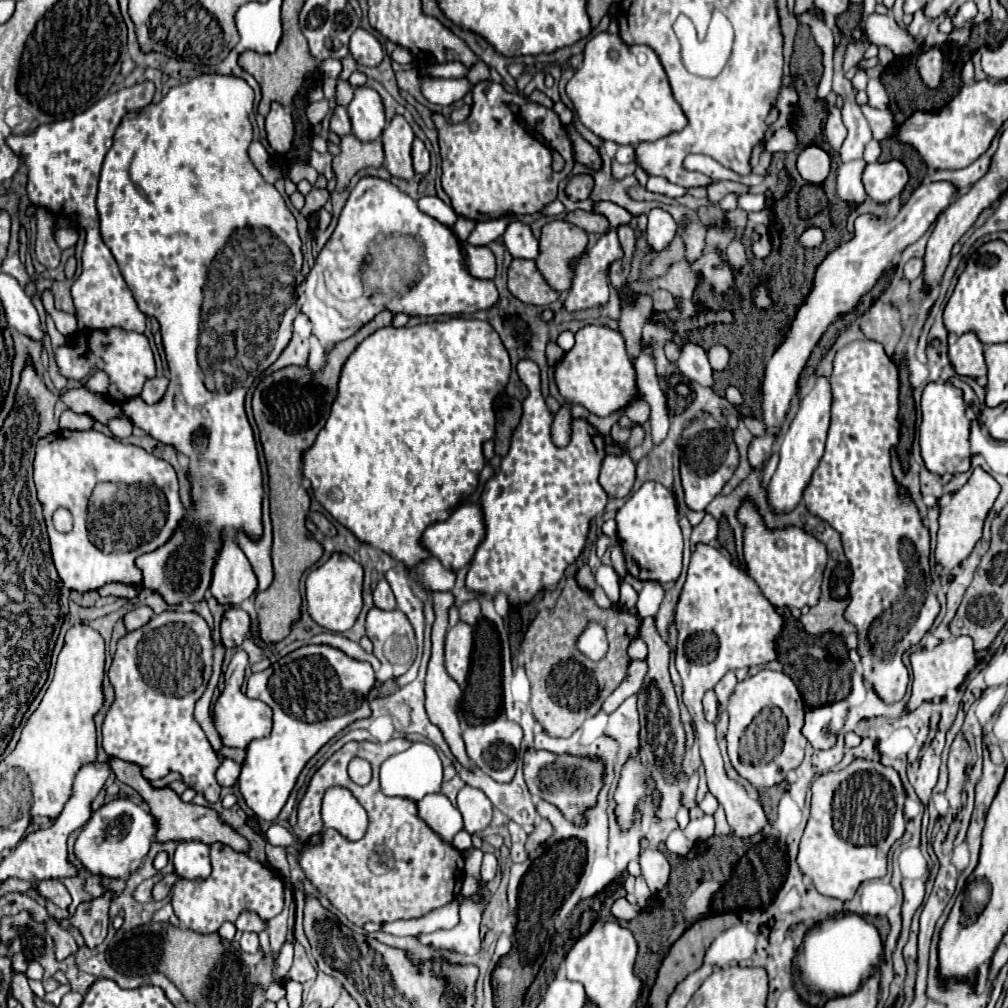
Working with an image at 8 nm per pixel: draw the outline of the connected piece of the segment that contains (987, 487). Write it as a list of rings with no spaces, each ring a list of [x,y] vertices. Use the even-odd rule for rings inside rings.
[[[974,468],[970,480],[958,492],[954,492],[950,504],[940,510],[940,518],[938,518],[940,530],[938,530],[936,550],[934,550],[934,558],[936,558],[938,564],[942,564],[944,568],[954,568],[964,558],[970,556],[974,544],[982,536],[984,520],[986,520],[986,516],[988,516],[998,494],[1000,494],[1000,484],[986,470]]]

